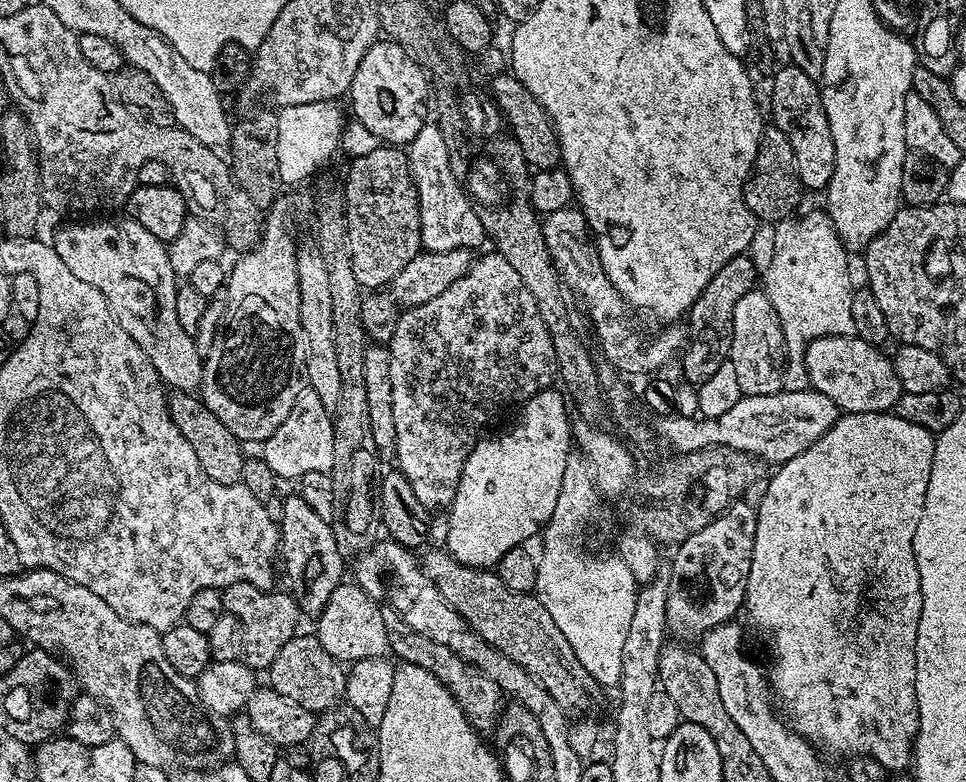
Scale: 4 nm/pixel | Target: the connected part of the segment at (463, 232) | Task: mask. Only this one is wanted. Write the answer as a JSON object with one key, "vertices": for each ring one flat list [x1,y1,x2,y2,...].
{"vertices":[[426,122,422,130,406,145,408,165,414,178,414,186,418,190,418,206,420,207,420,242,425,252,445,252,459,248,479,249,486,237,482,222,478,222,478,214,474,204,468,201,464,193,465,185,456,181,454,166,448,160,446,142,442,138,439,123]]}

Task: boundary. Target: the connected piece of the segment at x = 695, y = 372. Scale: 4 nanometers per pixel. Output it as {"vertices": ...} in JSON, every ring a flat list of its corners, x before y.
{"vertices":[[745,254,730,258,710,282,706,282,706,290,698,294,692,303,692,309,686,313,686,343,682,349,684,360,683,379,687,383,702,385,717,373,718,368,728,360,728,351,734,330,734,306,742,294,753,291,758,284,758,268,751,260,751,255]]}

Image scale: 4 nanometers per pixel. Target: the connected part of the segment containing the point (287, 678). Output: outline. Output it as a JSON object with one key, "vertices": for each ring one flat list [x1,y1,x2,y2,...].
{"vertices":[[297,634,292,637,282,650,278,650,278,658,266,669,267,683,282,698,291,698,298,706,306,706,314,714,328,711,341,703,345,695,346,668,322,648,314,634]]}

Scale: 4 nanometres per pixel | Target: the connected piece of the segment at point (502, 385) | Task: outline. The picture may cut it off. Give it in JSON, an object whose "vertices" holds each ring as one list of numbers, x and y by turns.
{"vertices":[[499,254,491,255,484,256,481,260,480,257,473,259,470,270,466,270,466,274,462,274,462,278,458,278,458,282,454,282,454,286,450,286,445,292,438,294,438,298,417,308,401,311,400,321,394,330,394,338,386,345,390,354,390,386,394,406,394,434,396,435,394,464,404,475,406,482,410,482,410,487,414,489,418,502,422,502,422,506,430,514,436,514,436,512,444,514,452,507,454,494,458,490,458,478,462,478,462,466,466,462,470,450,474,450,476,443,485,435,484,427,495,416,502,415,507,408,514,407,513,409,515,409,517,406,522,406,530,398,534,398,534,394,543,392,545,388,553,387,558,376,554,342,550,342,546,322,542,322,542,314,538,314,534,294,530,294,530,290,526,290,526,282,522,282,522,278,518,278,518,270,514,270,514,266,510,266,510,262,506,262,506,258,502,258]]}

